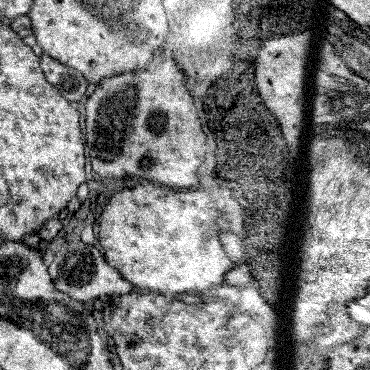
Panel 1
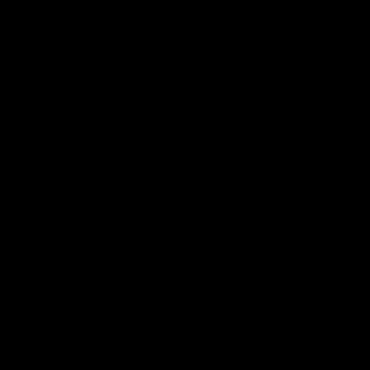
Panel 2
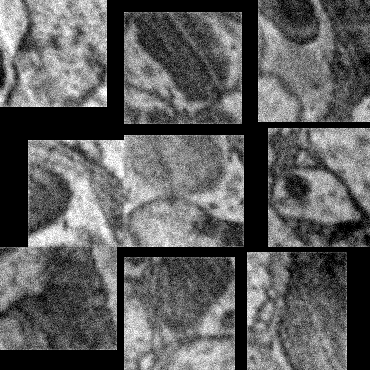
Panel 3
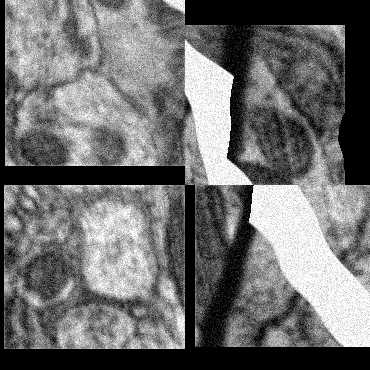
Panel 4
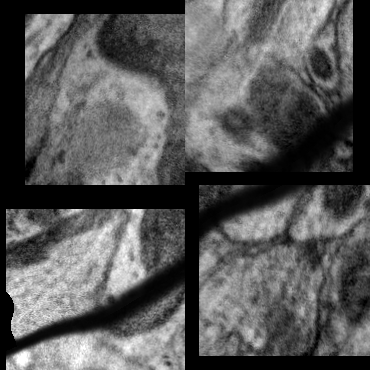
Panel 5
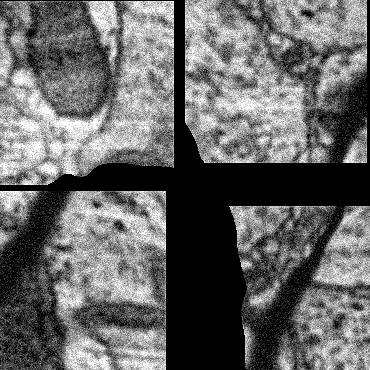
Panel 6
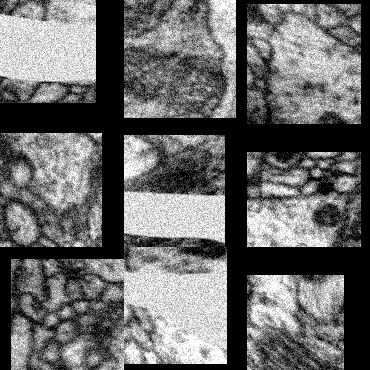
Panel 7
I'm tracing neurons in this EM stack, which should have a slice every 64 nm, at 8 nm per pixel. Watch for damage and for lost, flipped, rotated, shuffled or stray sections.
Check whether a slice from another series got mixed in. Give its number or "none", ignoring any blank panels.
7

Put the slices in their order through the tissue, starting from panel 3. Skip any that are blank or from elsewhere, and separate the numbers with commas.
3, 5, 1, 6, 4

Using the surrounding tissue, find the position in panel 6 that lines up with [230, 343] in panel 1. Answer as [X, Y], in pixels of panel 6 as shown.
[15, 138]

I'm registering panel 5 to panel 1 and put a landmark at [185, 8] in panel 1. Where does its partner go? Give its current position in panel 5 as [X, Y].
[200, 13]

